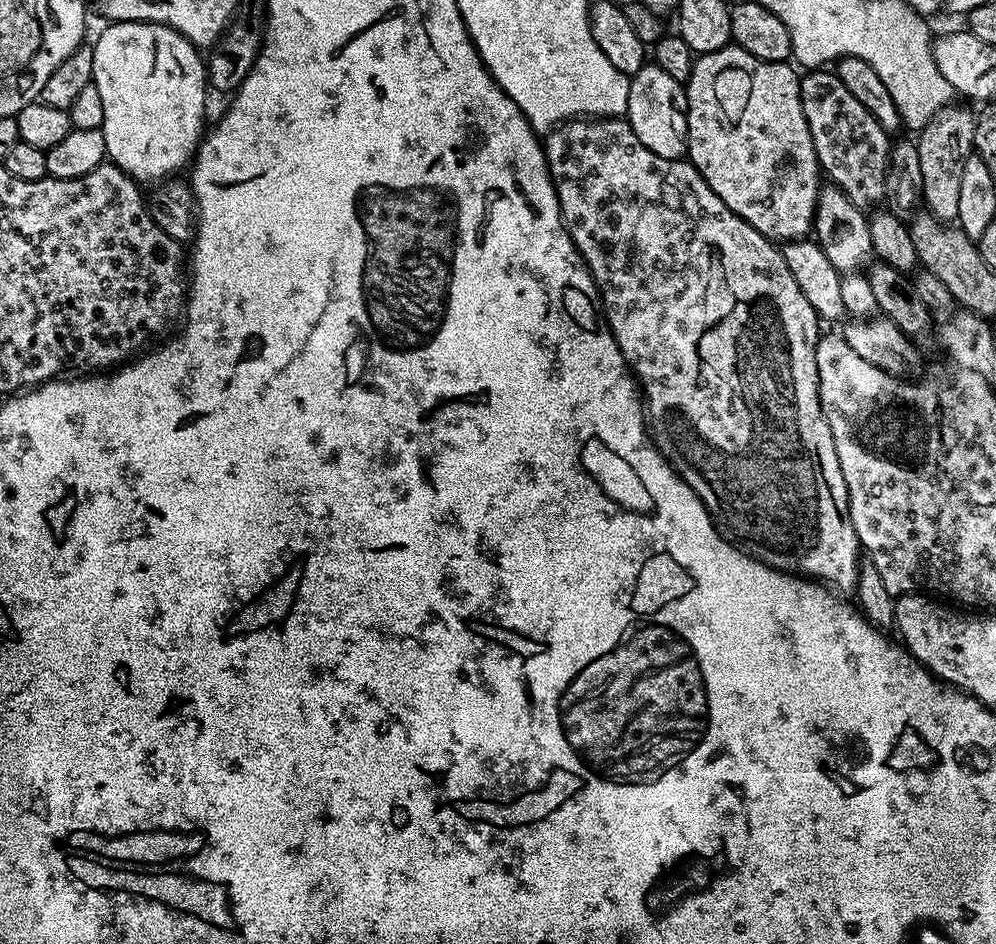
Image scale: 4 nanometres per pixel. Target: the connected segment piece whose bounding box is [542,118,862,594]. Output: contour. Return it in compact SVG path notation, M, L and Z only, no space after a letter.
M573 118L556 125L542 140L544 156L548 160L548 173L556 187L560 213L574 246L582 254L596 287L600 289L600 302L604 317L622 350L633 376L641 389L650 425L652 441L673 470L698 494L698 498L712 515L717 528L727 539L743 546L748 555L779 572L795 574L823 582L841 593L848 594L856 587L862 563L860 539L850 522L848 513L848 487L842 478L842 466L834 450L830 426L820 409L820 383L816 361L816 341L822 335L816 311L806 302L806 294L794 282L794 274L784 261L783 251L768 237L754 230L738 214L734 214L710 190L687 159L667 160L642 146L638 134L624 118Z

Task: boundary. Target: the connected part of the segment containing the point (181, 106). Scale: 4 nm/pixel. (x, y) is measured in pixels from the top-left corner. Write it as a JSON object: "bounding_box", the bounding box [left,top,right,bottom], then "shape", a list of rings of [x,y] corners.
{"bounding_box":[91,20,206,182],"shape":[[[122,20],[109,23],[91,45],[94,54],[92,83],[98,86],[102,98],[103,133],[106,138],[107,159],[117,164],[127,176],[137,182],[160,180],[177,175],[179,168],[187,169],[205,131],[204,88],[206,89],[206,60],[201,49],[178,30],[167,24],[150,24],[142,20]]]}

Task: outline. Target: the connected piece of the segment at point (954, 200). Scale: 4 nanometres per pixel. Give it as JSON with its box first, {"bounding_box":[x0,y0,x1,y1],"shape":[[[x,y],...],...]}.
{"bounding_box":[914,102,976,222],"shape":[[[953,102],[936,114],[924,128],[919,129],[914,143],[918,150],[918,166],[922,166],[924,183],[923,205],[941,222],[955,222],[958,218],[962,170],[974,154],[974,126],[976,112]]]}

